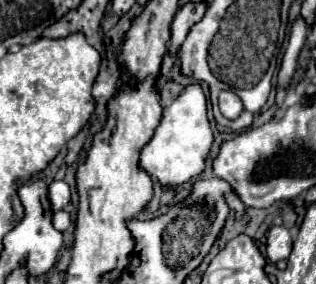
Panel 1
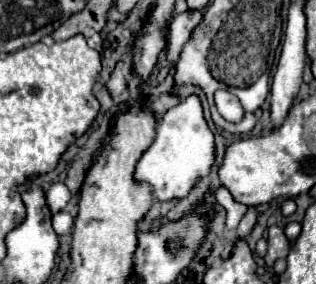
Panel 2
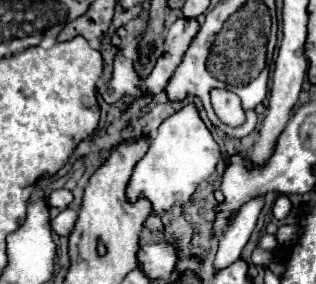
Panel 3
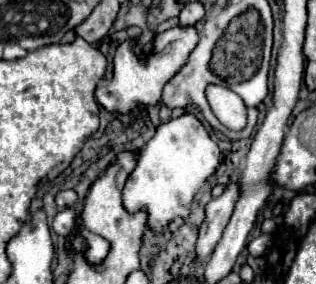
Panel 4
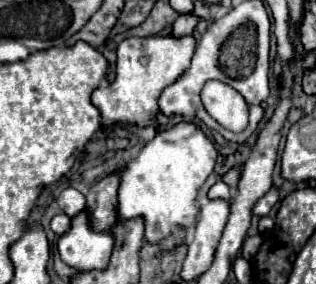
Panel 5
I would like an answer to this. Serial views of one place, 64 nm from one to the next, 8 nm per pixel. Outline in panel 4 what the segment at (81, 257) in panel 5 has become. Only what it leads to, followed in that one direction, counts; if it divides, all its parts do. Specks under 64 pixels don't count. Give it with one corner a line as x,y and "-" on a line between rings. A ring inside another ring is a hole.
76,218
76,228
74,228
74,232
66,238
66,244
64,244
66,252
70,254
70,258
74,258
74,252
72,252
72,238
74,238
74,236
82,236
82,238
86,240
86,250
82,252
82,256
86,258
86,262
88,262
88,264
102,264
102,260
108,256
108,250
110,250
108,240
102,238
102,236
98,236
98,234
88,232
88,230
82,226
82,220

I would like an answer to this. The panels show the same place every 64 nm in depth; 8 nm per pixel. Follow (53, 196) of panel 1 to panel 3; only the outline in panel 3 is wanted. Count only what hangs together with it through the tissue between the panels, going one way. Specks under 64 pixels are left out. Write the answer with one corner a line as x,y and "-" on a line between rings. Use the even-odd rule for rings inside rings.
60,188
60,190
54,190
50,194
50,206
56,206
56,208
67,208
68,204
72,202
72,192
66,190
66,188

